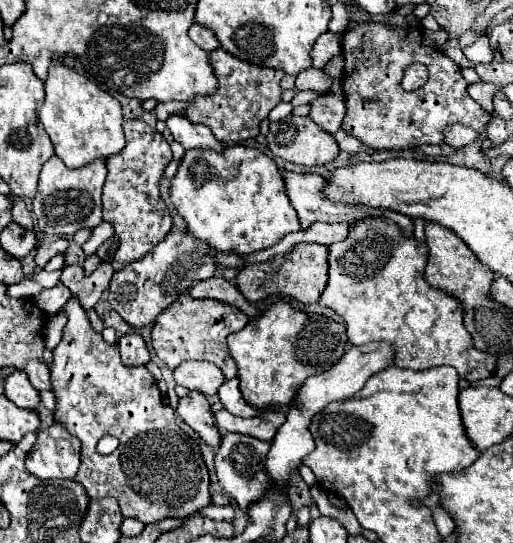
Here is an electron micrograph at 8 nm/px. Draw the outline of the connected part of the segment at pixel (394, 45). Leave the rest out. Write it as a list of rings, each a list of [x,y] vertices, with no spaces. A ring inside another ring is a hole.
[[[353,22],[343,34],[343,90],[347,114],[343,128],[371,148],[417,148],[423,144],[443,144],[443,130],[453,124],[485,130],[491,116],[467,94],[461,68],[435,48],[423,48],[421,30],[389,28],[373,22]],[[411,62],[421,62],[429,70],[429,80],[413,92],[401,88],[403,70]]]

